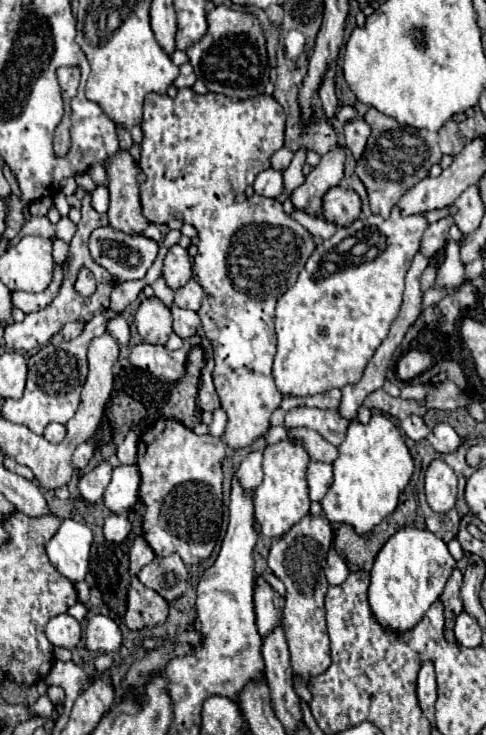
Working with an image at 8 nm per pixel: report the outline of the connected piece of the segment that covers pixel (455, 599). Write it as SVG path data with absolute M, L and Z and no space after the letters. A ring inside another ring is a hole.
M454 570L446 582L446 588L440 596L442 604L444 604L444 620L446 620L446 628L444 628L444 636L448 642L456 642L454 638L454 622L458 618L458 614L464 610L462 608L462 600L460 600L460 584L462 584L462 572Z

